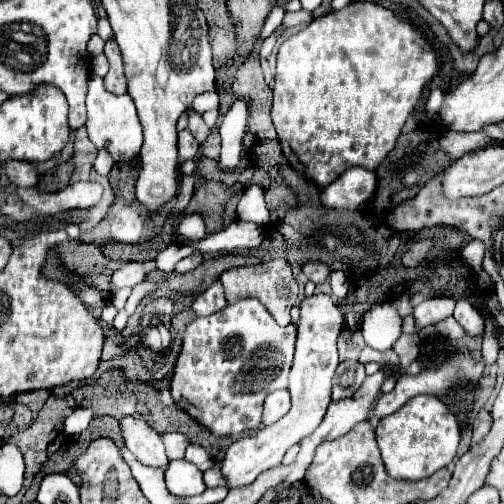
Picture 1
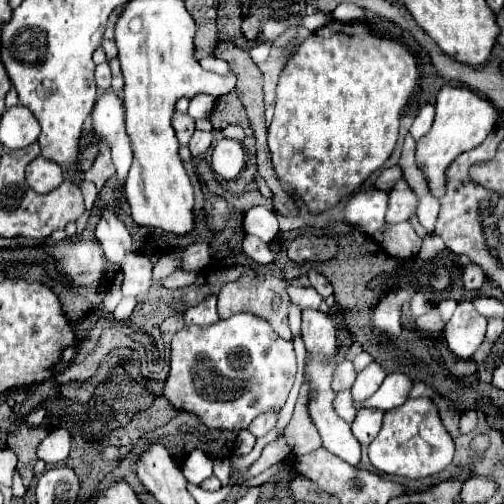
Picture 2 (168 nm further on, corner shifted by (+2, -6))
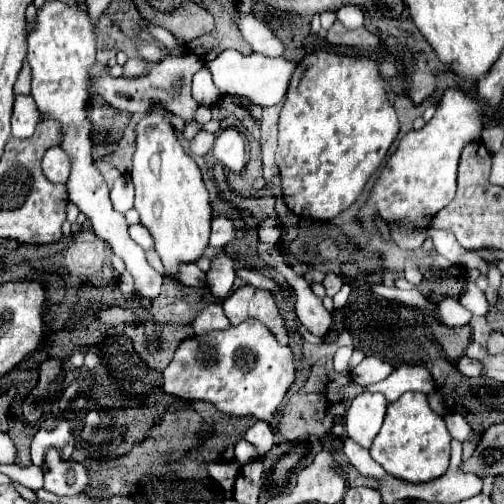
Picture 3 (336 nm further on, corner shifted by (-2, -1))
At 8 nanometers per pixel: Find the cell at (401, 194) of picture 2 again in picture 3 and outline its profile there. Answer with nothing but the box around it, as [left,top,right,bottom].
[359,89,483,227]

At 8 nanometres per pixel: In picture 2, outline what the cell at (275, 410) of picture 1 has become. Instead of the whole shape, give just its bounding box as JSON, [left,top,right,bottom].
[247,414,277,438]

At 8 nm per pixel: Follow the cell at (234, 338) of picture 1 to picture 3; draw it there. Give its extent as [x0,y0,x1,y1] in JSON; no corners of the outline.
[163,319,295,425]

